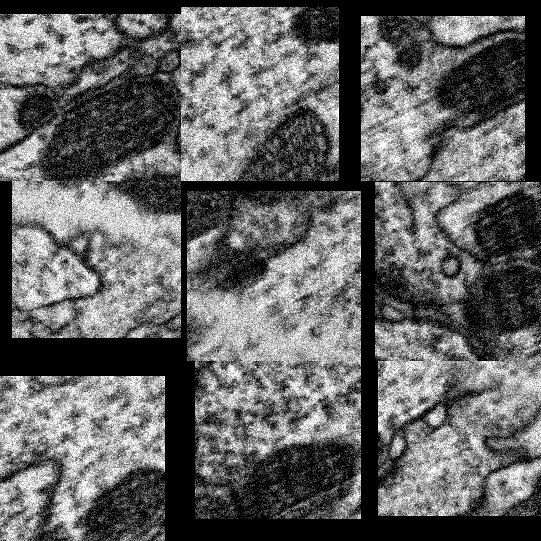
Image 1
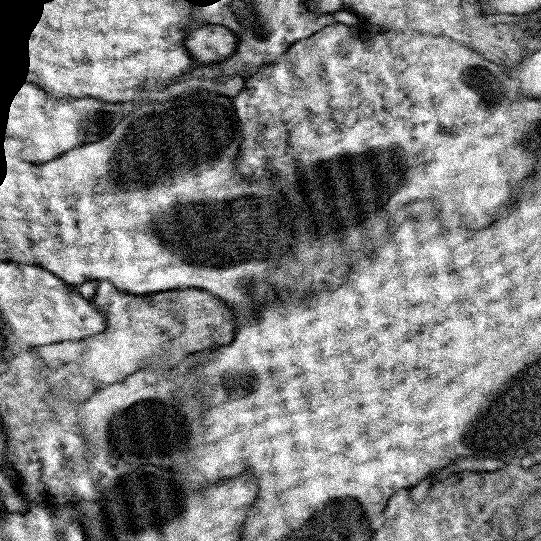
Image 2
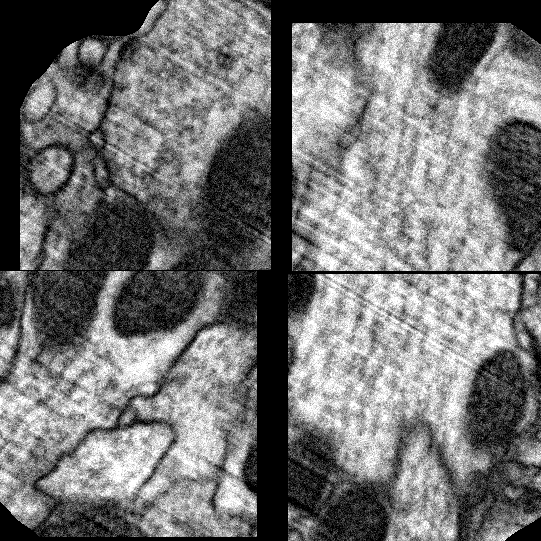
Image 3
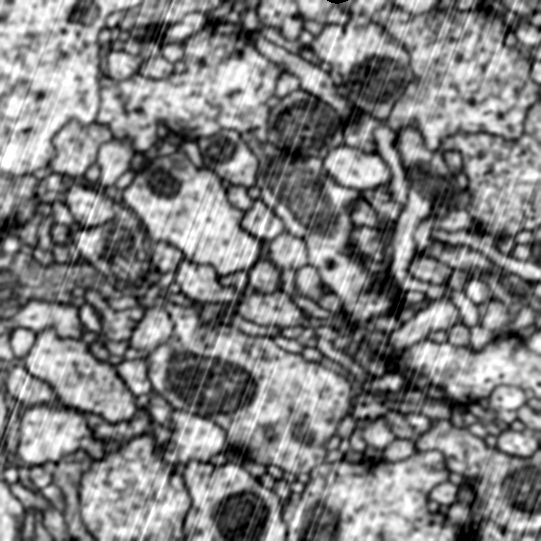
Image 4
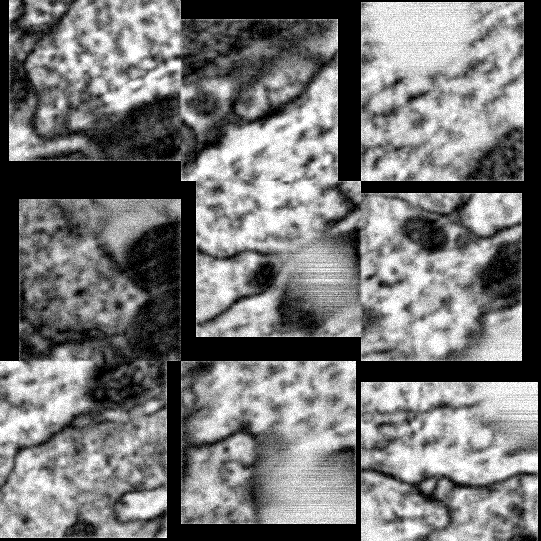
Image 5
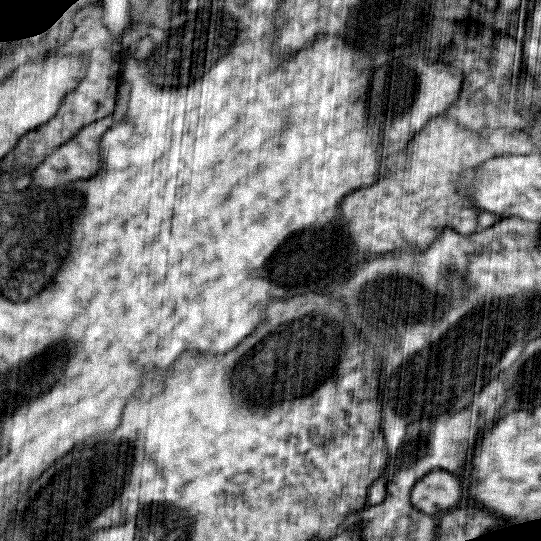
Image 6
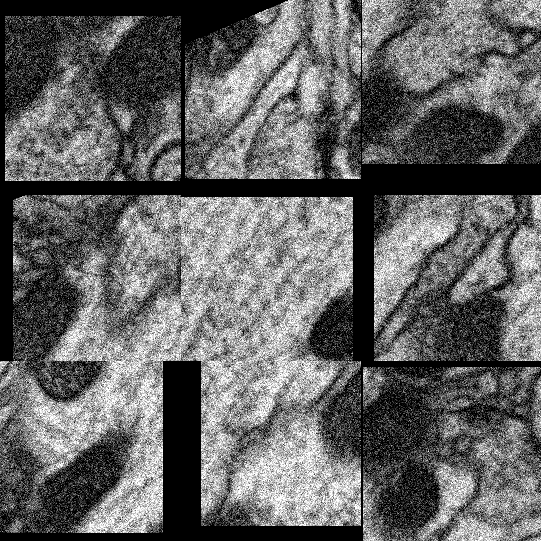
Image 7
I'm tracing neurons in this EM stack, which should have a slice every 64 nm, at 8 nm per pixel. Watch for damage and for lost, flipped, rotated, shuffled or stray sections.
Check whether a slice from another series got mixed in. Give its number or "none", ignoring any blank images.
4

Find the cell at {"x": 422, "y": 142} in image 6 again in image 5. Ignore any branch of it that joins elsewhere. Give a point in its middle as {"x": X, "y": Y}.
{"x": 484, "y": 520}

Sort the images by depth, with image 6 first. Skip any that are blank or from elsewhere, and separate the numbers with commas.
6, 7, 3, 1, 2, 5

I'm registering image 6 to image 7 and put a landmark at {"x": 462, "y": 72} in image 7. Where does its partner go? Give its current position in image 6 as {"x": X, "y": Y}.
{"x": 414, "y": 241}

